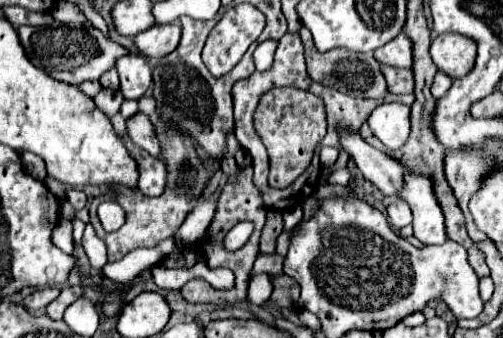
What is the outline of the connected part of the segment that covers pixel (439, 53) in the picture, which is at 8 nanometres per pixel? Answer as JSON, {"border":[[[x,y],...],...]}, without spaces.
{"border":[[[439,34],[431,42],[431,58],[437,70],[445,72],[453,80],[463,78],[475,66],[477,46],[471,38],[461,34]]]}

